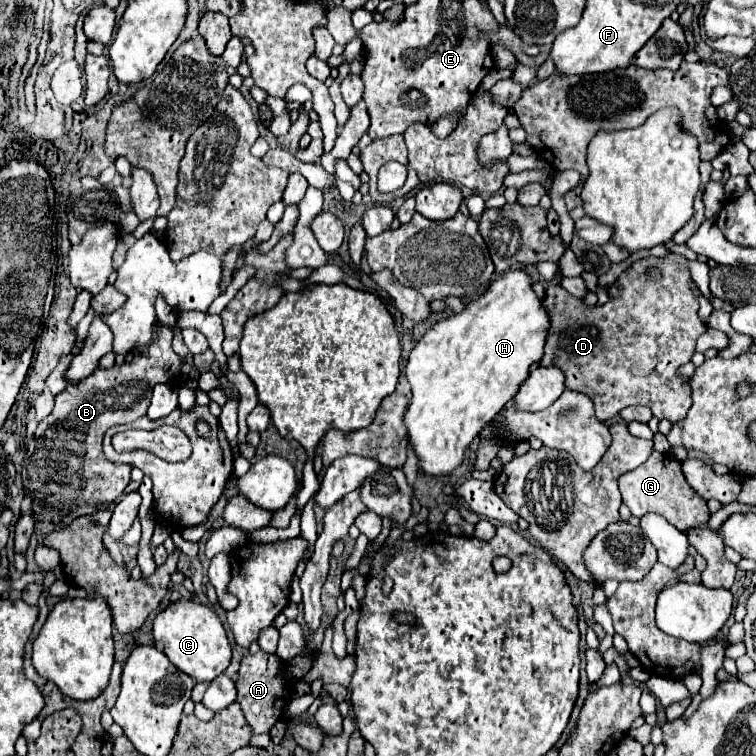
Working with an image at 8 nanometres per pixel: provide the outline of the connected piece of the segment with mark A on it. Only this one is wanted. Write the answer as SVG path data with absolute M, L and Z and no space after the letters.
M257 652L249 654L241 660L239 668L239 678L237 678L237 702L243 708L243 714L253 728L253 734L263 734L269 732L271 726L283 718L283 710L287 704L287 690L279 686L279 682L285 682L285 662L277 654L267 654L267 652Z

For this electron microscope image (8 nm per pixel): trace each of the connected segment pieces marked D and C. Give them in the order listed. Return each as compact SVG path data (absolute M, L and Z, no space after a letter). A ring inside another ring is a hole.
M667 254L665 258L653 258L653 256L649 256L649 258L641 258L641 260L637 260L637 262L633 262L631 264L631 268L629 270L625 270L619 278L617 278L617 286L621 288L621 292L619 292L619 296L615 298L615 300L609 300L607 304L603 304L603 306L595 306L595 308L587 308L585 304L583 304L583 300L579 300L579 298L573 298L561 284L551 284L549 288L547 288L547 296L545 296L545 300L543 300L543 308L547 310L547 314L549 314L549 320L551 320L551 326L549 326L549 332L547 332L547 340L545 340L545 354L543 354L543 358L541 358L541 366L559 366L563 372L565 372L565 386L567 388L571 388L571 390L577 390L577 392L583 392L583 394L587 394L587 396L591 396L593 398L593 402L595 402L595 416L601 420L601 422L605 422L605 420L609 420L609 418L613 418L615 414L619 414L623 408L627 408L627 406L633 406L633 404L641 404L641 406L647 406L647 408L651 408L651 412L653 412L653 416L655 418L659 418L659 420L663 420L663 418L667 418L669 422L677 422L677 420L681 420L681 418L685 418L685 414L687 414L687 410L689 410L689 406L691 406L691 392L689 392L689 378L685 378L685 376L679 376L679 366L683 366L683 364L687 364L689 360L691 360L691 356L695 354L695 340L707 330L707 326L697 318L697 310L699 310L699 298L695 296L695 280L691 278L691 272L689 272L689 260L685 258L685 256L681 256L681 254ZM649 266L657 266L659 270L661 270L661 274L663 274L663 278L659 280L659 282L655 282L655 280L649 280L647 276L645 276L645 272L647 272L647 268Z
M177 600L159 612L153 622L153 638L175 666L197 682L211 682L231 663L231 645L219 616L213 608L193 600Z

